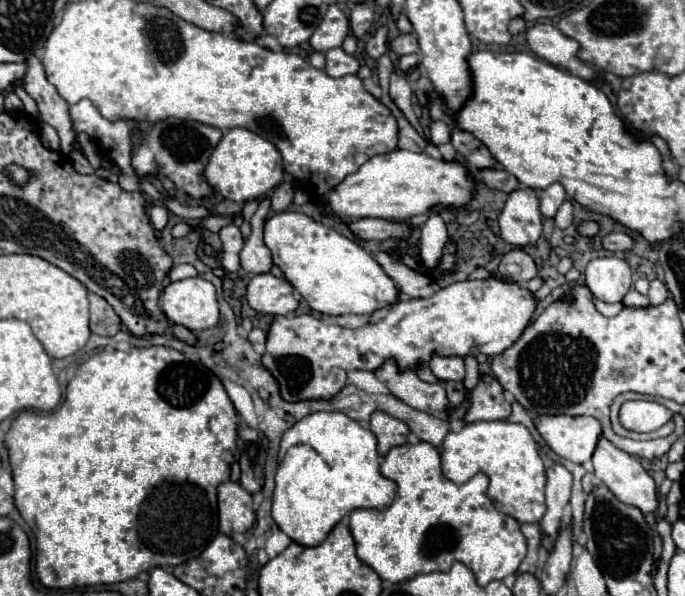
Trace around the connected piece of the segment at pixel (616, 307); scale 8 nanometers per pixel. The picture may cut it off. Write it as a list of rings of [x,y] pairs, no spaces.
[[[594,298],[592,302],[594,302],[596,310],[598,310],[600,314],[604,314],[604,316],[616,316],[616,314],[622,310],[622,304],[620,304],[620,302],[618,302],[618,304],[608,304],[608,302],[602,302],[602,300],[598,300],[598,298]]]

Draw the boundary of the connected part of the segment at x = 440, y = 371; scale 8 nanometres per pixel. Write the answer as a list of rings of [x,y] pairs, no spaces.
[[[434,356],[428,366],[430,366],[432,374],[438,378],[438,382],[464,380],[466,370],[464,370],[464,358],[460,358],[460,356],[450,356],[450,358]]]

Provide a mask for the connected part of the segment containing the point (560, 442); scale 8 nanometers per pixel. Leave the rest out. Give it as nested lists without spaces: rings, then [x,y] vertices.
[[[538,416],[534,426],[554,454],[576,464],[590,460],[594,442],[602,434],[600,422],[590,416]]]

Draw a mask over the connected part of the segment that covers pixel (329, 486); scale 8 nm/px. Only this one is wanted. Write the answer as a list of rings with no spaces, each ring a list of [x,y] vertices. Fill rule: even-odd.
[[[314,412],[298,420],[282,436],[278,456],[276,488],[272,496],[272,520],[284,534],[288,534],[292,542],[300,546],[318,546],[328,536],[328,532],[352,510],[386,510],[396,496],[396,484],[380,474],[376,436],[342,412]]]

